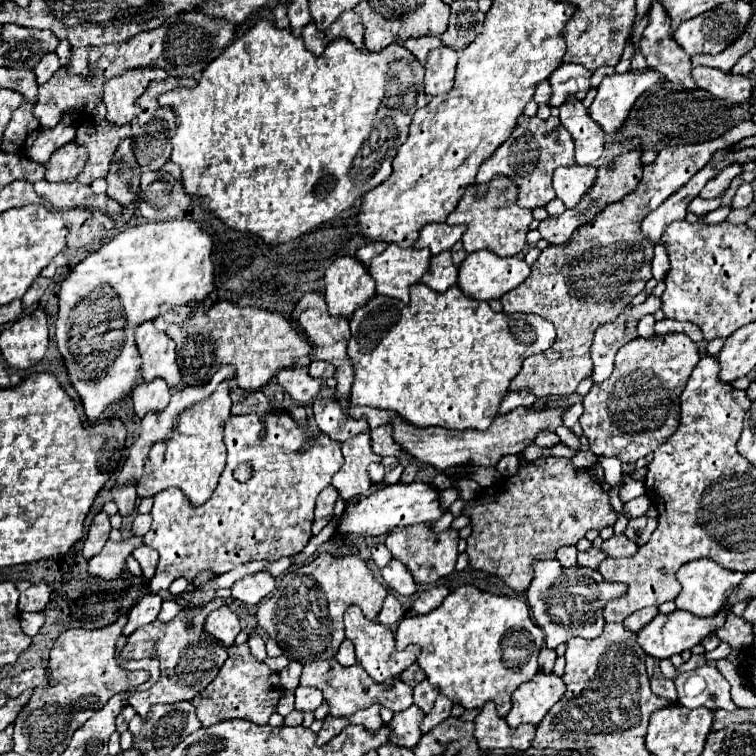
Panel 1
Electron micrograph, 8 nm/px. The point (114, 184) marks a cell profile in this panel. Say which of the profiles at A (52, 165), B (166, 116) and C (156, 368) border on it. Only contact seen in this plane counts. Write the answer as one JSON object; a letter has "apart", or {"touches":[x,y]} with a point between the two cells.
{"A":"apart","B":{"touches":[134,156]},"C":"apart"}

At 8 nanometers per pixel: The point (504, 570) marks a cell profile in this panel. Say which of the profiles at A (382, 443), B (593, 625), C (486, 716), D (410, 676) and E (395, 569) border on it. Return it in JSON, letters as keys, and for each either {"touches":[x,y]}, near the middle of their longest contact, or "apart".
{"A":"apart","B":{"touches":[532,569]},"C":"apart","D":"apart","E":"apart"}

